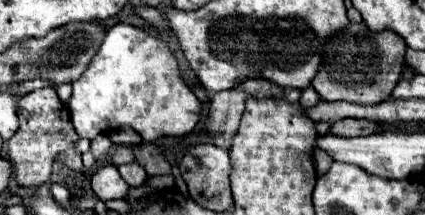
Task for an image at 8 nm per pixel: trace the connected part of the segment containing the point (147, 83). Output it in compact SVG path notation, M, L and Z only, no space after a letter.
M120 22L106 32L102 46L90 60L84 74L72 82L72 98L68 100L68 110L80 138L92 140L98 134L108 134L110 130L129 126L140 134L144 142L157 144L162 138L177 138L192 132L200 120L202 104L184 84L178 72L178 64L166 44L158 42L136 26Z

